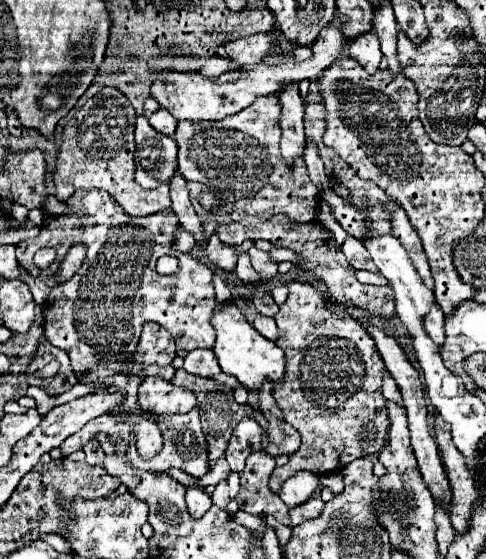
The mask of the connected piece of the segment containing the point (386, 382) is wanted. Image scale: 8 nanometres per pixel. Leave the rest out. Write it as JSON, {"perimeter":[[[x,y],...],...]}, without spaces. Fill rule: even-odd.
{"perimeter":[[[386,368],[385,375],[383,376],[383,394],[385,394],[387,400],[393,400],[393,402],[397,402],[397,404],[403,404],[401,394],[399,394],[399,386],[395,384],[393,376],[387,372]]]}

